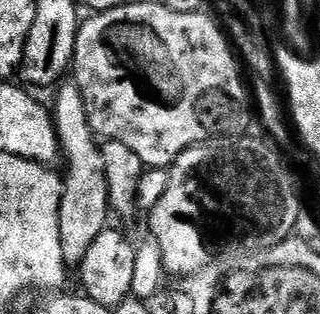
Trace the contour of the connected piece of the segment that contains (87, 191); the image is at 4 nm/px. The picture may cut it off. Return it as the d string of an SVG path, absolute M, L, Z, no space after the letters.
M66 81L57 88L58 96L52 104L52 114L55 129L58 131L58 139L61 145L61 154L64 156L67 167L64 170L62 180L62 196L60 197L60 249L64 253L64 261L67 268L77 268L84 261L84 253L100 237L100 233L107 230L106 218L111 218L110 190L106 180L106 162L102 156L102 148L96 138L94 130L90 128L90 118L84 105L84 97L80 93L77 83Z

